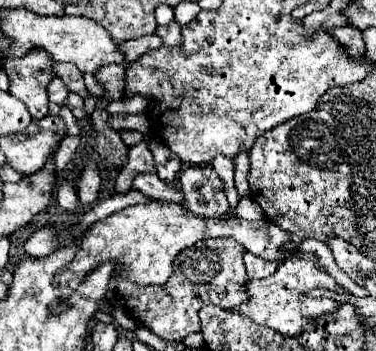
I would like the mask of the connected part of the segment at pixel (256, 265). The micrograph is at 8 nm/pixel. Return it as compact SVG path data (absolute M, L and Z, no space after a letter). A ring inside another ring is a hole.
M245 253L245 267L247 267L247 277L249 279L263 279L263 277L269 277L275 273L275 263L271 261L265 261L265 259L259 259L251 253Z

